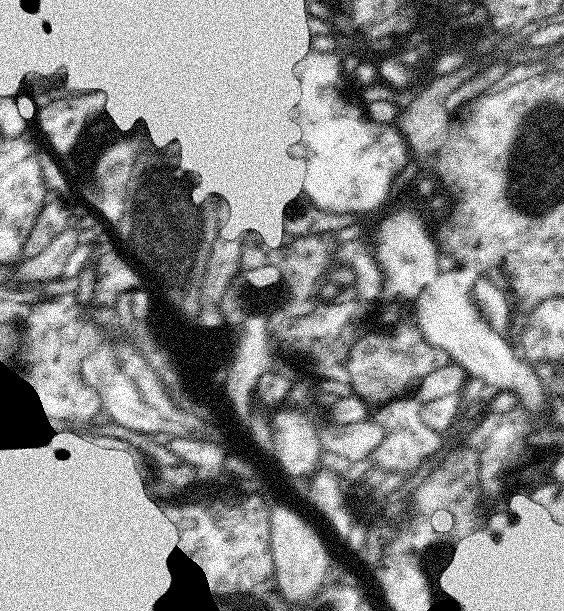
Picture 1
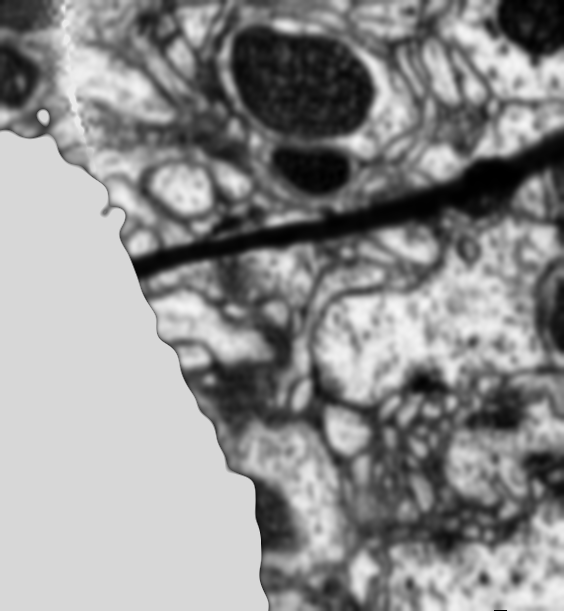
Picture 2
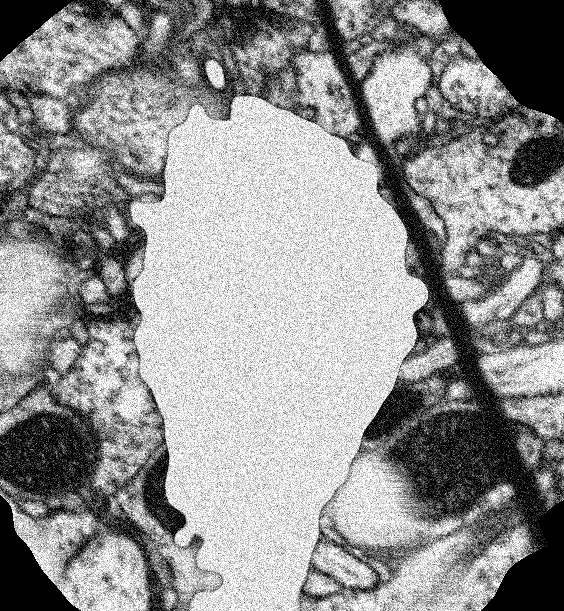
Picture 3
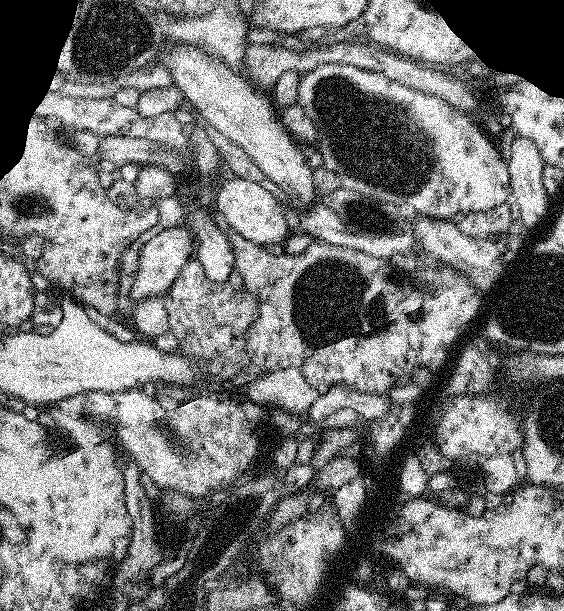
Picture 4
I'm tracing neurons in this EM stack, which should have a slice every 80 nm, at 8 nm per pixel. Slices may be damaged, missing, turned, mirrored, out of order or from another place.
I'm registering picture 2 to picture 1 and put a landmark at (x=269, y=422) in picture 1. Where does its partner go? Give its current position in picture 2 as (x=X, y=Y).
(x=207, y=172)

